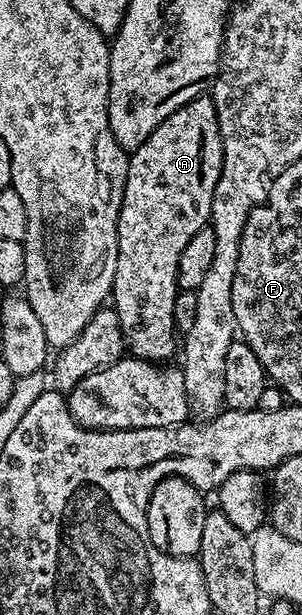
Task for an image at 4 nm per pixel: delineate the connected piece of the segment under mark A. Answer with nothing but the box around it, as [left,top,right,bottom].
[112,93,222,365]

